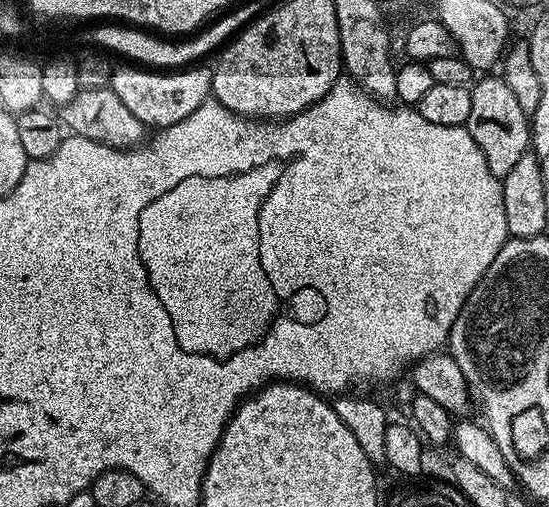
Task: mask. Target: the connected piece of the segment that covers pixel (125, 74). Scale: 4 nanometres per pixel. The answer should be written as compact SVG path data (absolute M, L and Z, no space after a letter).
M126 65L113 72L108 84L111 91L124 101L124 105L134 116L150 129L164 129L184 121L206 99L211 98L211 68L202 65L190 65L185 69L143 69L138 65Z

